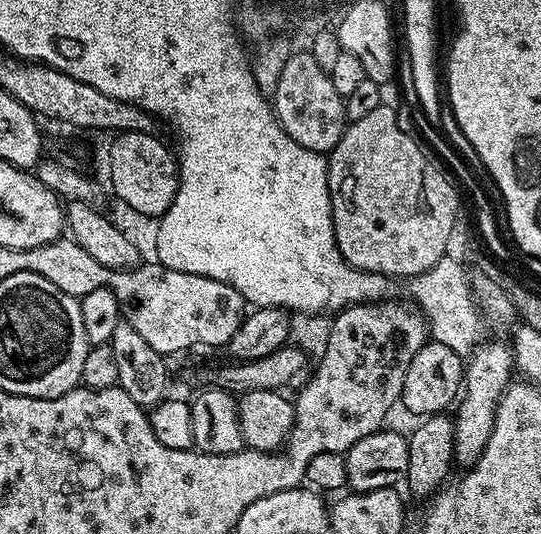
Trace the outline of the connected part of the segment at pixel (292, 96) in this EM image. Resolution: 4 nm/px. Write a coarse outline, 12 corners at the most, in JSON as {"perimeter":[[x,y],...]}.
{"perimeter":[[294,50],[273,114],[299,145],[328,153],[345,99],[312,50]]}

